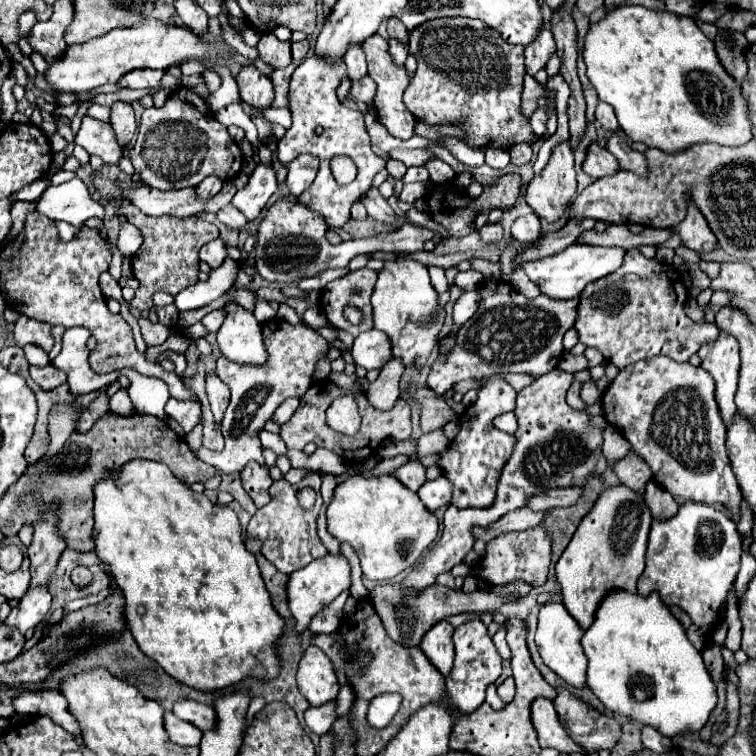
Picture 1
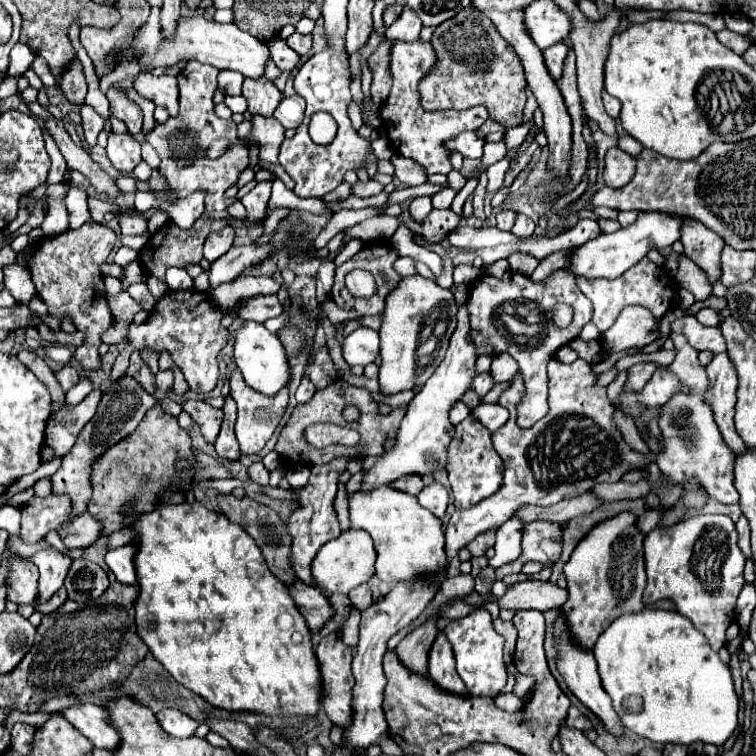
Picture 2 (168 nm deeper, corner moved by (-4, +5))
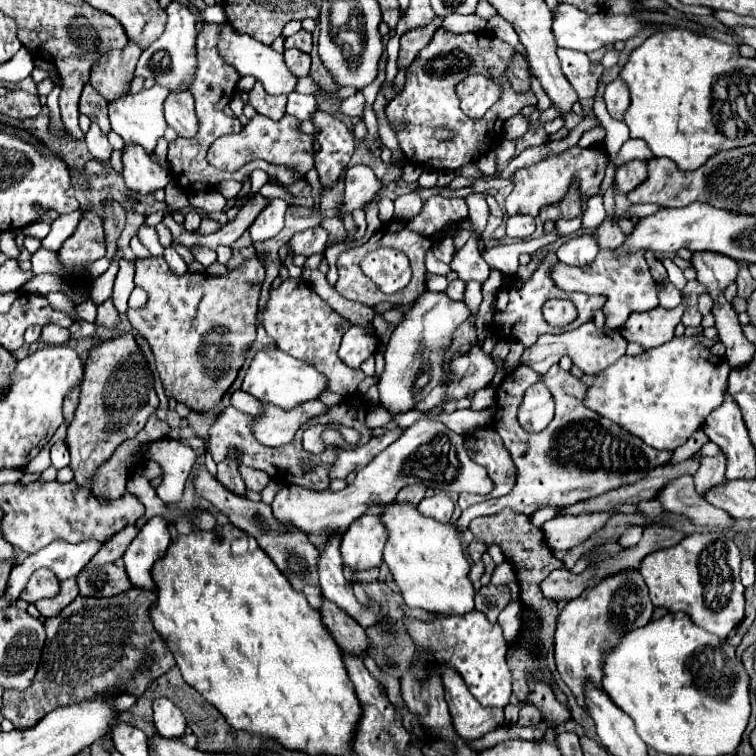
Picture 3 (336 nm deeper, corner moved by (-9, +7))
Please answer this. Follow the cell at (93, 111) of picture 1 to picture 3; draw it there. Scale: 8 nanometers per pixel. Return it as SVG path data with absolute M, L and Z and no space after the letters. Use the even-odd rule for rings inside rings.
M92 123L90 131L86 133L86 145L88 145L90 155L102 163L106 163L112 155L112 145L108 143L106 135L100 131L100 127L96 123Z

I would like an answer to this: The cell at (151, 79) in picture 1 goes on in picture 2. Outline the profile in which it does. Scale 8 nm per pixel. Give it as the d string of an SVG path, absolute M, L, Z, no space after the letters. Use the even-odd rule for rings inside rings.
M151 71L139 73L135 77L133 89L145 97L151 99L155 105L163 105L169 109L169 115L177 115L179 111L179 91L177 91L177 77L175 75L153 75Z

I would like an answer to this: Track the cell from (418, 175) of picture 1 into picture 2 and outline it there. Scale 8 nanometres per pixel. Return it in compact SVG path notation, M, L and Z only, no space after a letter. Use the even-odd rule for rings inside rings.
M393 41L389 49L389 71L393 77L393 87L387 101L379 109L379 115L383 119L385 135L389 137L393 149L399 155L417 161L427 171L427 175L433 173L447 175L453 167L449 163L449 151L443 147L443 143L461 131L475 131L477 127L481 127L487 121L487 109L479 105L463 111L443 110L435 113L423 111L419 107L419 95L415 95L415 87L417 81L433 67L433 63L435 63L435 55L429 43Z

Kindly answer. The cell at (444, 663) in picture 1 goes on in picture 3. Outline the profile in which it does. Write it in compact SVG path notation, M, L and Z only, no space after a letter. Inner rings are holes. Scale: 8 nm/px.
M442 669L442 683L446 689L446 703L450 707L454 729L464 741L476 741L488 731L504 725L502 709L482 707L472 697L458 673L452 673L452 669Z

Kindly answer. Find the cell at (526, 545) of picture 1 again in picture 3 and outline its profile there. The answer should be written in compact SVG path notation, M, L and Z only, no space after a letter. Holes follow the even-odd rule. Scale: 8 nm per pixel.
M502 563L502 565L498 565L498 567L494 569L494 575L492 575L492 583L494 583L494 585L508 585L508 583L514 581L514 579L516 579L516 573L514 573L512 565Z

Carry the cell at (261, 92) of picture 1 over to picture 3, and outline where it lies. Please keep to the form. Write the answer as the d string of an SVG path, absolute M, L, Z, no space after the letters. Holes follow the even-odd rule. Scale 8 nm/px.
M256 81L254 89L248 93L248 103L264 117L278 121L286 113L286 97L272 97L264 91L264 87Z

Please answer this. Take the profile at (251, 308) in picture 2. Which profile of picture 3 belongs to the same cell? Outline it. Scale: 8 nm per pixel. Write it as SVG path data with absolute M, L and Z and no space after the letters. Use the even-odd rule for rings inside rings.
M302 275L296 279L288 277L280 287L272 289L265 310L257 312L257 320L264 326L267 334L280 351L320 369L320 373L324 373L328 377L328 391L334 391L338 395L356 393L356 385L366 375L360 369L358 371L348 369L338 357L340 341L352 325L348 319L344 319L342 315L332 311L328 307L328 303L324 299L320 299L314 293L314 289L302 279Z

